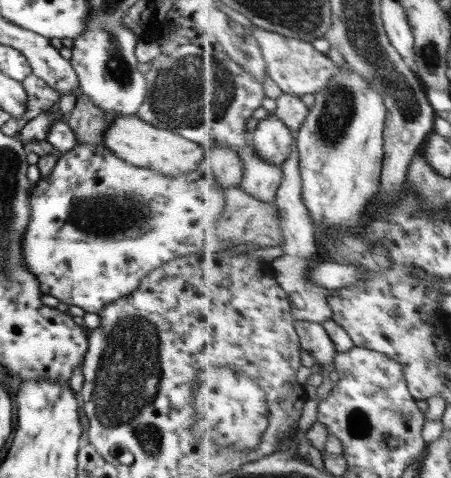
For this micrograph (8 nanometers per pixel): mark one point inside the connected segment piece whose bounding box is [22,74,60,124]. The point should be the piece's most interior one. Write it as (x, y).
(41, 97)

